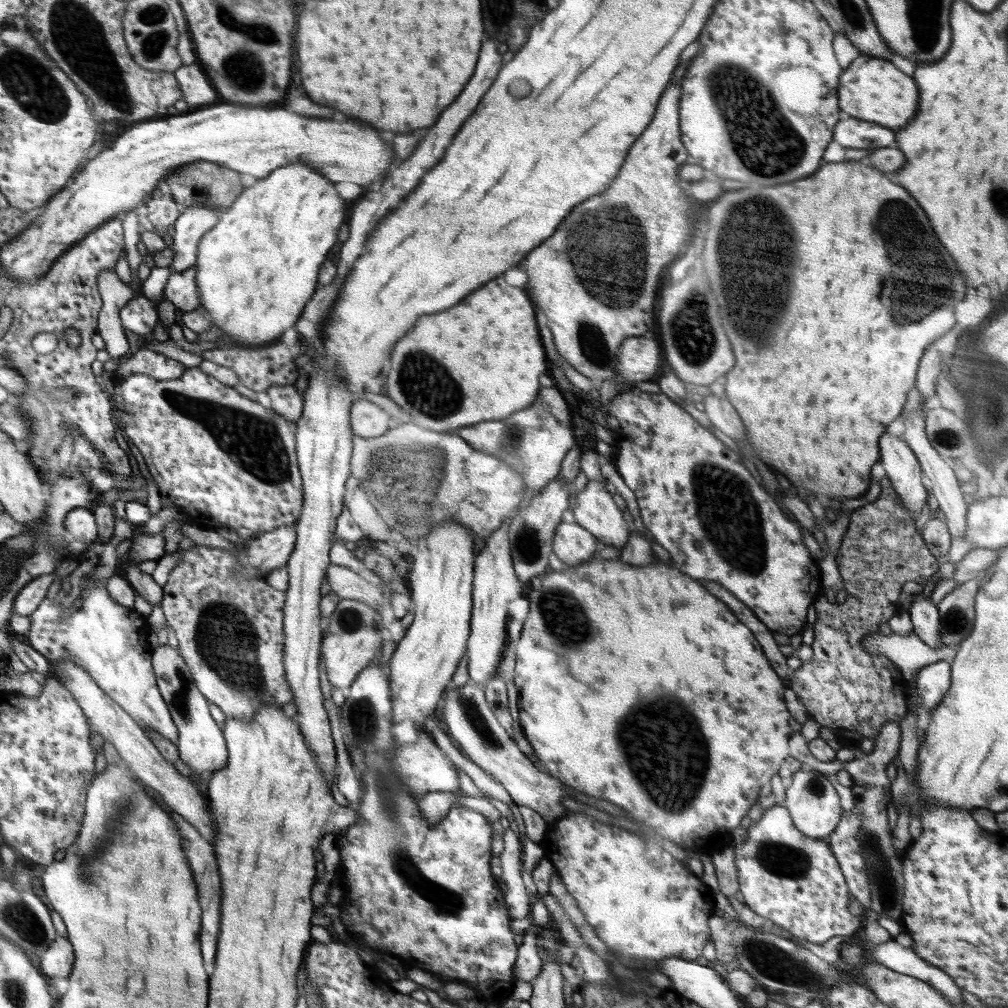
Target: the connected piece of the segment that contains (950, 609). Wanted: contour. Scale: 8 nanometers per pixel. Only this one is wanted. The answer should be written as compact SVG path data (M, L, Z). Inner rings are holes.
M975 574L960 583L938 603L942 647L958 647L972 632L975 623L975 596L982 585L980 576Z

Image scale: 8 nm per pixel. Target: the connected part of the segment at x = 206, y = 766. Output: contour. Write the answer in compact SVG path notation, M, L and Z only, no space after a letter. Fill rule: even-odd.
M159 645L153 654L154 672L157 672L158 688L165 704L169 706L170 713L177 725L178 737L177 750L179 758L188 764L192 774L204 774L204 772L216 772L222 770L227 763L225 733L219 727L214 718L208 712L208 699L198 691L190 672L179 651L166 645Z

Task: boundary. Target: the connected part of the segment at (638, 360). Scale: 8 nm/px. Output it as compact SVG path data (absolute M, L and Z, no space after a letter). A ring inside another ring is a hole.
M634 336L621 342L618 351L618 364L615 368L617 380L654 380L661 374L664 358L660 341L654 336Z

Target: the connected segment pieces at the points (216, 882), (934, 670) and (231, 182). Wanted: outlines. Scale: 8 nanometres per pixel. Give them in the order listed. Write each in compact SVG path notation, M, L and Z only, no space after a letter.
M170 812L170 817L178 820L178 828L182 828L181 840L186 840L186 856L190 856L190 868L194 868L194 880L198 880L198 900L202 900L202 908L206 908L206 916L202 916L202 956L206 956L206 972L214 970L214 954L216 954L216 938L220 932L220 865L215 857L212 843L204 838L198 829L190 826L182 816Z
M941 660L929 664L917 672L918 696L922 701L920 711L924 716L931 715L945 698L951 686L951 663Z
M198 160L192 164L179 166L169 174L165 182L172 189L173 196L182 210L186 209L228 209L236 198L245 190L240 179L241 173L206 160Z

